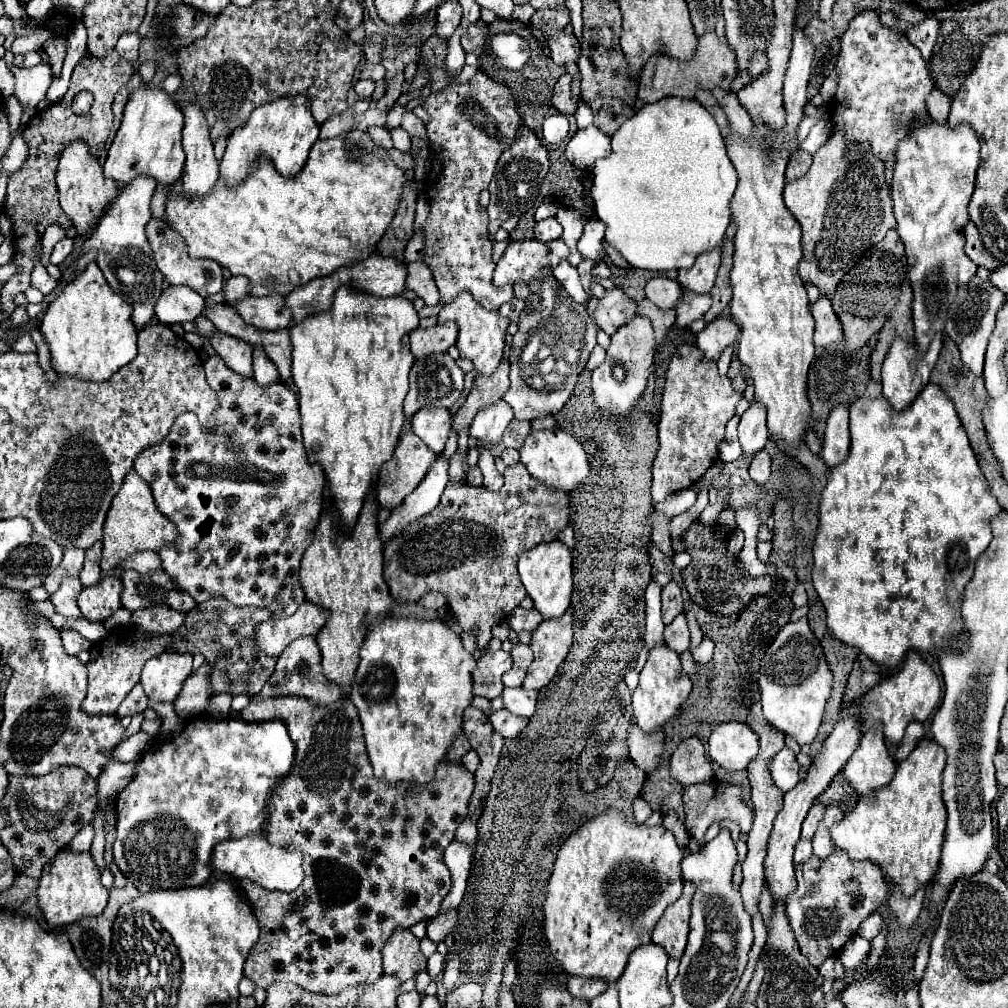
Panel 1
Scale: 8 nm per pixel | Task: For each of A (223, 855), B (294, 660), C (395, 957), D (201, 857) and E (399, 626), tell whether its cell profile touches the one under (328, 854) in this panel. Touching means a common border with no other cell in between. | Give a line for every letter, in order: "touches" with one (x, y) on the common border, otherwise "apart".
A: touches (301, 865)
B: touches (298, 696)
C: touches (384, 945)
D: touches (292, 763)
E: touches (371, 764)

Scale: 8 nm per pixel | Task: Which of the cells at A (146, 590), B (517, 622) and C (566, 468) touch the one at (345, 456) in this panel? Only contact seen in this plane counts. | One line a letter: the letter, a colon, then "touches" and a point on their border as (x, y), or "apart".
A: apart
B: apart
C: apart

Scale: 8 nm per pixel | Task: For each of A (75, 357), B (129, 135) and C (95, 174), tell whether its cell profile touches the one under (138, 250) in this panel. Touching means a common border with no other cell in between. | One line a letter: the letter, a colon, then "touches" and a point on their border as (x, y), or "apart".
A: touches (117, 294)
B: touches (140, 175)
C: touches (104, 212)

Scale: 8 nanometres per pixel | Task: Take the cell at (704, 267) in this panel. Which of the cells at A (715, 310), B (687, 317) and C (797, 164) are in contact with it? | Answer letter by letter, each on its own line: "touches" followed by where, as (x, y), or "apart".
A: touches (717, 270)
B: touches (695, 292)
C: apart

